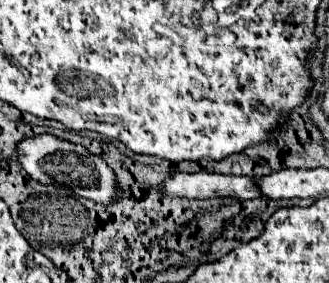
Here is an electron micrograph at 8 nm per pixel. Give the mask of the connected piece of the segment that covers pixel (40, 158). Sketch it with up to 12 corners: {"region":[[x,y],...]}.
{"region":[[44,133],[16,145],[42,185],[96,203],[118,193],[114,171],[82,145]]}

